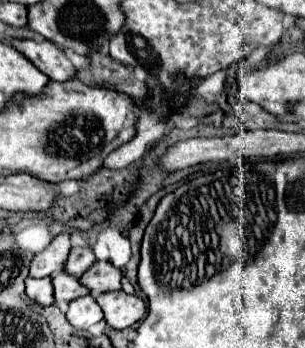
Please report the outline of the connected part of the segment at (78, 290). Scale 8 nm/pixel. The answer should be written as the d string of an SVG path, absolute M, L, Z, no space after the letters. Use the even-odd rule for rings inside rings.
M59 273L53 277L53 287L55 287L55 301L61 303L61 301L73 301L77 297L83 297L83 295L89 295L87 287L83 287L79 283L77 277L73 275L67 275L67 273Z

